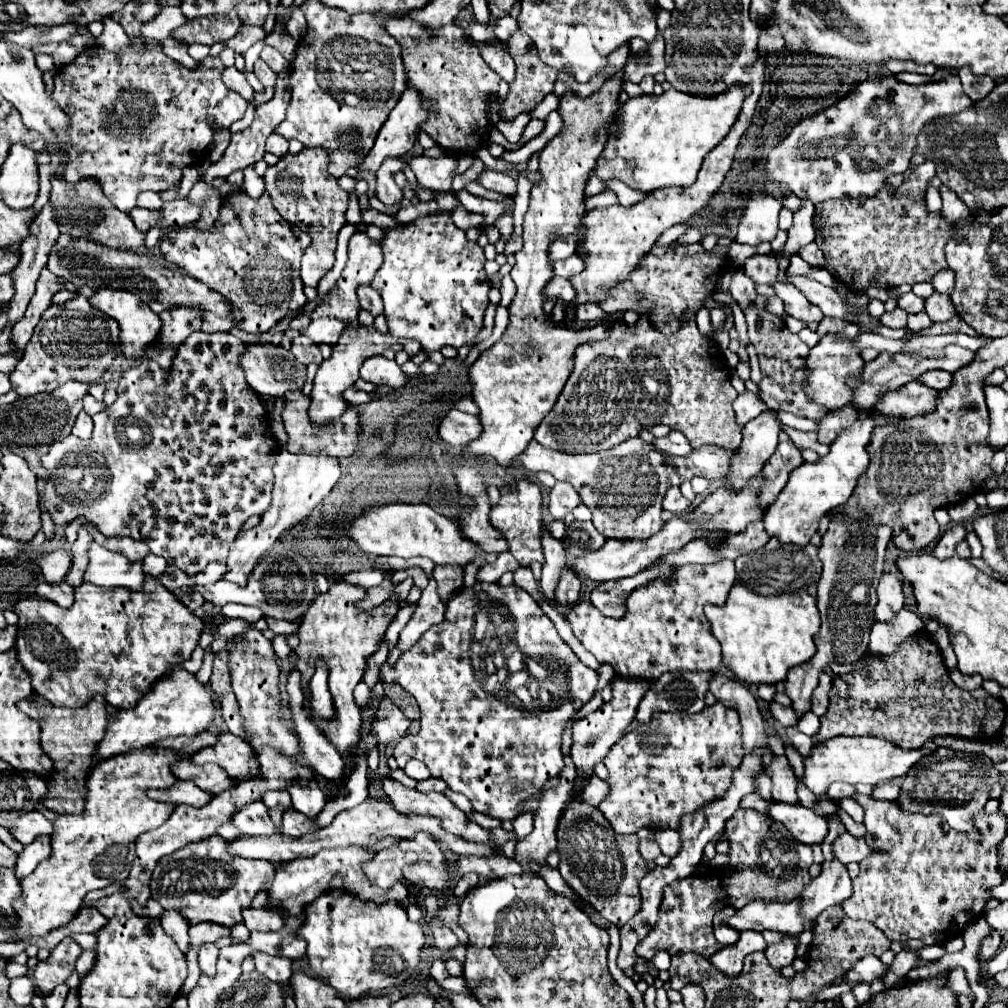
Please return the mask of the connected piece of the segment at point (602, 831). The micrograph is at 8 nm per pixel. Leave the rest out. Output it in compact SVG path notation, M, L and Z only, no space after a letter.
M584 788L574 790L572 802L564 808L562 818L558 820L558 870L566 884L574 888L584 902L600 912L602 918L620 928L640 910L642 898L638 884L650 872L650 868L638 852L640 838L616 838L616 832L612 830L610 822L606 822L604 814L596 806L582 800L582 790Z

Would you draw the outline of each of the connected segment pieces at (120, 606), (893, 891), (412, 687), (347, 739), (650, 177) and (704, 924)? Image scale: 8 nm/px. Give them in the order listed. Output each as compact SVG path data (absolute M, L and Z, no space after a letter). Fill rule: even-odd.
M146 576L142 590L106 590L96 584L82 584L76 588L76 600L72 608L64 610L58 604L26 598L16 604L18 620L18 662L32 678L32 688L38 696L46 698L54 706L84 706L96 694L102 694L108 704L120 710L132 710L152 686L154 680L166 674L166 666L182 664L190 658L198 646L204 622L196 618L188 608L166 590L156 578Z
M854 794L854 800L864 808L864 826L868 830L866 842L874 848L880 848L880 854L872 854L860 862L860 874L854 878L852 896L842 902L844 912L854 920L868 920L876 924L890 940L908 940L918 938L926 944L938 944L948 940L952 934L960 934L970 922L974 922L990 898L990 886L1000 884L1006 876L998 870L996 846L1006 834L1006 818L1002 814L978 814L976 826L982 832L982 842L972 842L964 834L958 834L950 828L940 814L912 814L902 812L894 802L878 802L864 794Z
M476 582L472 588L462 588L454 592L446 606L448 608L444 622L430 626L430 630L426 630L420 636L420 640L398 658L396 664L384 662L380 666L380 676L386 682L400 684L408 694L412 694L422 712L420 732L416 736L404 736L394 746L392 756L396 758L400 768L404 768L410 758L420 760L422 764L428 766L432 776L442 778L450 790L468 796L476 812L488 814L502 822L514 820L522 812L520 804L528 800L532 794L538 794L548 778L560 774L562 770L560 746L562 746L564 722L576 712L580 704L584 704L594 696L598 684L598 672L590 670L576 658L576 654L558 636L554 624L542 612L538 602L518 586ZM510 644L514 644L526 656L528 652L544 652L544 656L548 656L554 662L562 660L566 666L566 676L570 676L572 698L554 704L554 708L542 708L542 712L520 712L514 704L499 700L494 694L486 692L488 676L492 676L496 668L492 662L492 654L502 652Z
M330 578L330 588L328 592L320 592L308 612L304 614L300 628L298 628L298 638L300 644L294 650L298 654L298 668L302 672L302 690L306 690L306 682L310 680L310 674L314 672L314 662L316 658L324 658L328 664L328 686L334 696L334 706L338 710L338 718L334 722L320 722L322 734L338 746L338 750L352 750L358 742L358 728L360 728L360 710L354 704L354 688L362 680L362 674L366 670L366 658L376 652L376 644L384 636L388 624L396 616L394 602L388 600L372 610L358 608L356 602L366 598L366 588L348 584L344 578Z
M740 84L730 86L722 94L698 96L670 88L660 96L630 98L622 108L624 128L620 138L614 138L616 124L608 130L610 138L606 140L602 158L598 158L598 176L604 180L616 178L636 190L690 186L704 156L714 150L734 126L748 90L748 84Z
M704 876L672 882L670 886L666 886L666 898L662 900L662 914L656 922L656 928L638 944L638 956L650 960L658 950L666 950L670 954L688 950L704 954L708 958L708 954L712 954L720 946L720 942L712 934L712 918L724 906L726 906L726 890L716 878Z

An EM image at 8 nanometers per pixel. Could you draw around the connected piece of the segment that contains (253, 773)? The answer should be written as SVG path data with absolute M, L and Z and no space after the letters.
M224 732L224 734L220 734L220 740L216 746L198 750L190 760L194 764L214 762L214 764L222 766L230 778L238 778L242 782L254 780L260 776L260 764L254 758L254 752L250 750L250 746L246 746L246 744L248 744L246 740L242 740L230 732Z

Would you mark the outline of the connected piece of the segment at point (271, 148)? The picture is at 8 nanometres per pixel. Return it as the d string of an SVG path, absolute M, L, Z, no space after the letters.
M270 134L270 138L268 138L268 142L266 142L266 152L272 152L272 154L276 154L276 156L282 156L282 154L286 154L288 152L288 140L286 138L282 138L280 134Z

